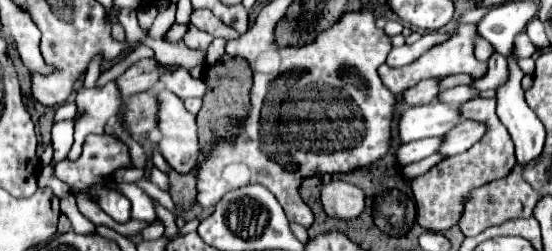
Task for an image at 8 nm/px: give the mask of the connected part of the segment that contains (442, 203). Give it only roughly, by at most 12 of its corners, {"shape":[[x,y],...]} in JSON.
{"shape":[[477,96],[463,120],[487,132],[467,152],[409,182],[417,224],[431,232],[455,226],[461,198],[507,176],[511,136],[495,98]]}

